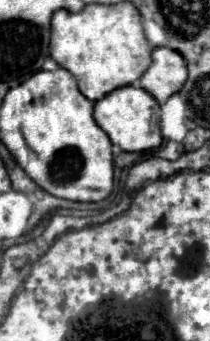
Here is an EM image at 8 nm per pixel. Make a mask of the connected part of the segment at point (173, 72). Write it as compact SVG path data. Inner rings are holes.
M156 48L152 52L152 64L140 78L144 88L158 104L164 104L172 94L180 92L186 82L186 62L170 48Z

